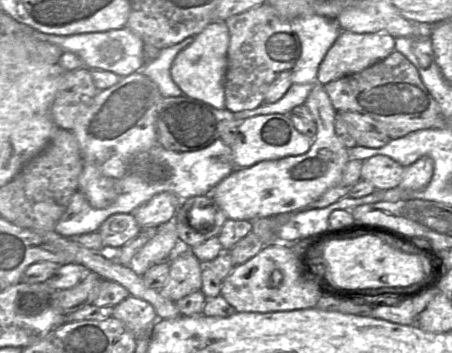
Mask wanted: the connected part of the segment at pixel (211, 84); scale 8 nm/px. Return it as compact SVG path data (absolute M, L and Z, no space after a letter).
M214 20L194 39L194 42L174 59L171 77L187 97L200 100L216 109L225 109L224 81L230 41L228 27L223 21Z

